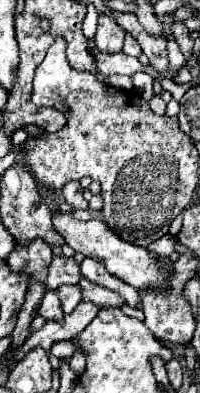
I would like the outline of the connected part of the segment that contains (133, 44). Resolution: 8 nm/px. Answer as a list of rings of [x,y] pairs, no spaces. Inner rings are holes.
[[[129,33],[125,36],[124,48],[122,48],[124,54],[138,58],[142,54],[142,48],[138,46],[138,42],[130,36]]]

